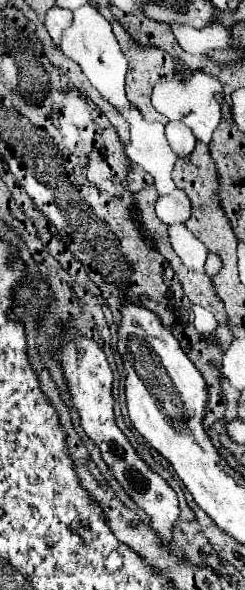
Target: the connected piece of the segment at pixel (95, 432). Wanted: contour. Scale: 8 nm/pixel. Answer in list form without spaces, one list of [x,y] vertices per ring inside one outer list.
[[[78,337],[76,341],[70,341],[62,351],[56,351],[56,357],[62,363],[64,377],[72,393],[72,405],[80,413],[80,423],[86,435],[100,447],[102,459],[112,467],[114,477],[120,481],[126,493],[136,501],[138,507],[142,507],[150,515],[152,527],[158,533],[158,537],[162,537],[162,543],[170,543],[172,527],[180,515],[176,493],[166,483],[166,479],[162,479],[152,467],[144,463],[144,459],[130,445],[128,437],[118,429],[116,417],[114,417],[114,397],[112,397],[114,379],[112,379],[112,371],[106,361],[106,355],[92,339]]]

